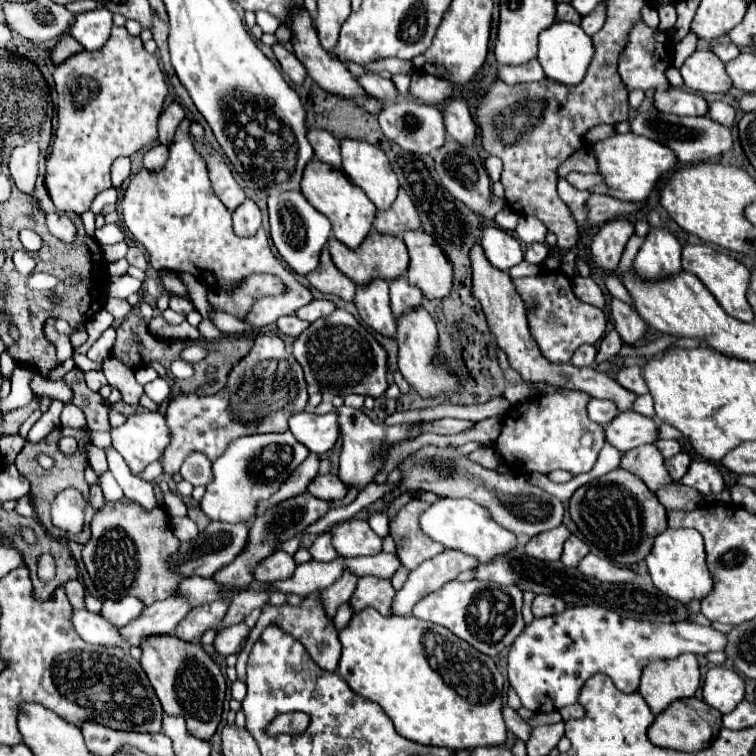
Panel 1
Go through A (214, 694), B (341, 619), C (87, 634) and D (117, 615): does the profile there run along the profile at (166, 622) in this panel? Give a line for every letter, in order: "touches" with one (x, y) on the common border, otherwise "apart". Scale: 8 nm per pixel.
A: touches (154, 634)
B: apart
C: touches (124, 637)
D: touches (133, 620)

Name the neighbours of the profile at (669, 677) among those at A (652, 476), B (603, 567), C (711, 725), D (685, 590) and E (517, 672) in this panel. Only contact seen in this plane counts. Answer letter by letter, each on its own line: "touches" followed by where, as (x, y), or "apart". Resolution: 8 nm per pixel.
A: apart
B: apart
C: touches (672, 701)
D: apart
E: touches (662, 658)

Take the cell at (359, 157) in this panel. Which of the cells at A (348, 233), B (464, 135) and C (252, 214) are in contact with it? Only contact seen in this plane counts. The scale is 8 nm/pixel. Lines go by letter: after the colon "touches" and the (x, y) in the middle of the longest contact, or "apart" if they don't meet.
A: touches (359, 187)
B: apart
C: apart

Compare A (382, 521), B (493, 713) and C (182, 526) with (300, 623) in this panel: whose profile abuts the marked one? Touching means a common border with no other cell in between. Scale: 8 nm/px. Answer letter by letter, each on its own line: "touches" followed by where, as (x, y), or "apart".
A: apart
B: touches (340, 650)
C: apart

